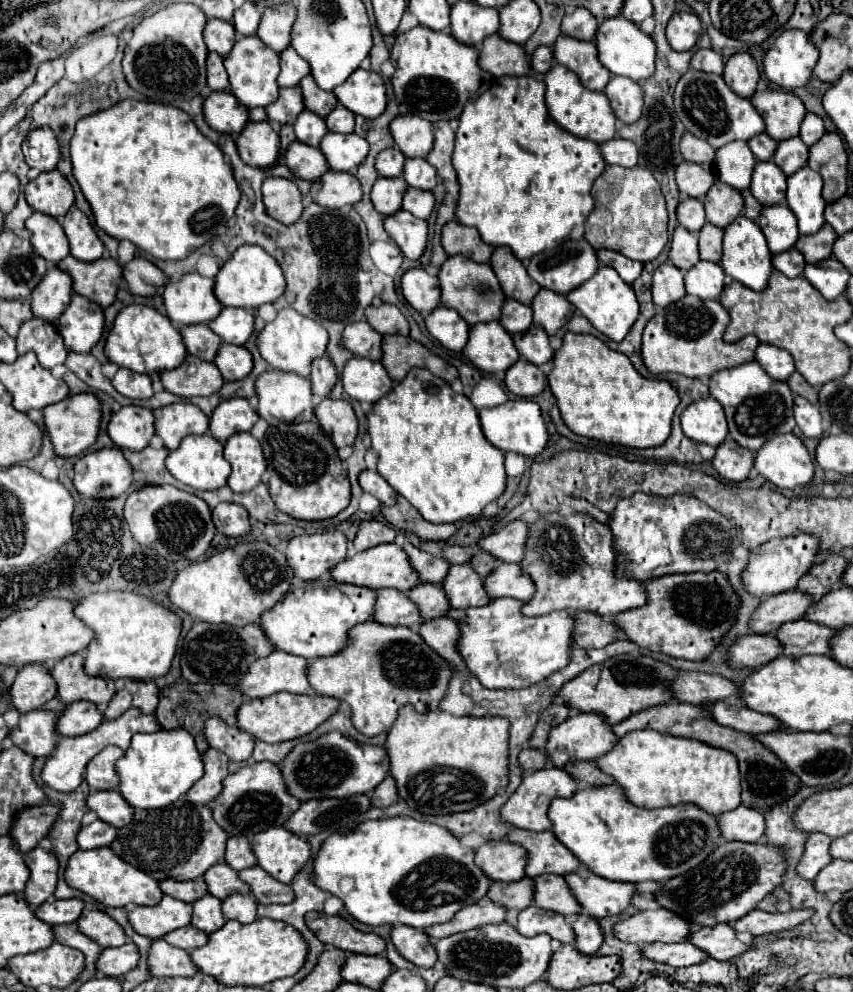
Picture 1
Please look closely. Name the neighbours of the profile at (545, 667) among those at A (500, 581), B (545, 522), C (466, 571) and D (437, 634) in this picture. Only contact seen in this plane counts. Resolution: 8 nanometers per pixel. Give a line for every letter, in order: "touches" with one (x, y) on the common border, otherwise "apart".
A: touches (510, 597)
B: touches (543, 614)
C: touches (472, 606)
D: touches (459, 637)

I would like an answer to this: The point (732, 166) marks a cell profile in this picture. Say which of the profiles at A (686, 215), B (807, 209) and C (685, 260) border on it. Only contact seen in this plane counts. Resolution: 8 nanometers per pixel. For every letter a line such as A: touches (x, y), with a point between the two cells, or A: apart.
A: apart
B: apart
C: apart

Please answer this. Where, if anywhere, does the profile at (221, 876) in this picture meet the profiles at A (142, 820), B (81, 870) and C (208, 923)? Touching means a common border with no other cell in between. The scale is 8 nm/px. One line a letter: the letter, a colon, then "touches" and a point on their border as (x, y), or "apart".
A: touches (211, 867)
B: apart
C: touches (216, 896)

